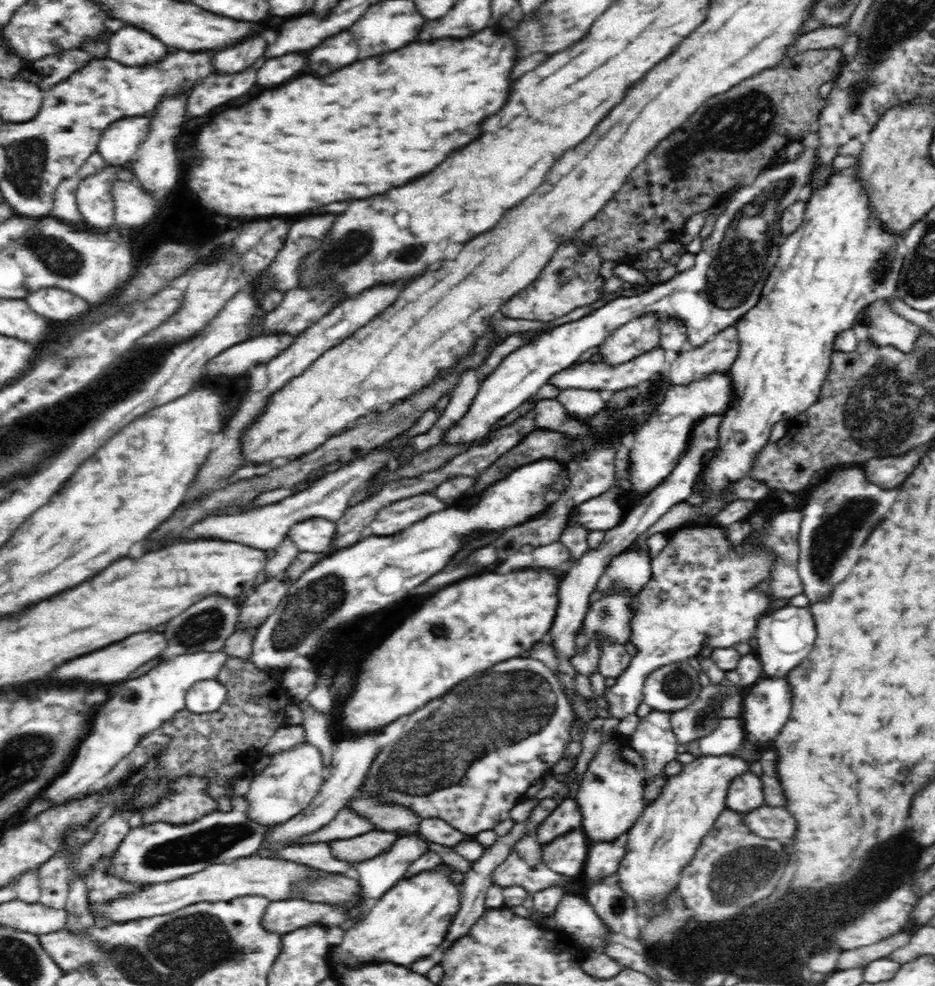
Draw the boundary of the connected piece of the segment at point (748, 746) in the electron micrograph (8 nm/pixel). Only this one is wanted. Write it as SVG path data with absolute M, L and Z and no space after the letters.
M744 738L744 754L740 754L740 756L737 754L734 756L731 754L724 754L724 756L700 754L696 756L690 764L684 765L678 774L668 778L659 795L647 803L634 826L627 832L626 852L619 862L614 877L617 879L620 892L623 892L632 901L637 915L642 916L642 919L654 918L656 910L666 904L670 892L676 890L676 886L681 881L682 873L697 856L698 849L704 843L706 834L713 828L714 822L717 821L721 812L727 808L725 800L732 778L740 776L742 772L748 770L748 764L744 760L748 752L754 756L756 746Z

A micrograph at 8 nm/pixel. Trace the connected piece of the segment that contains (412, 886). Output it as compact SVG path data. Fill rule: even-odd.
M440 868L400 879L365 915L345 928L342 942L332 948L334 962L346 968L358 968L372 962L394 962L409 967L412 962L430 956L436 950L434 946L444 942L450 920L460 906L458 884L454 886L448 880L449 876L444 876L444 870Z

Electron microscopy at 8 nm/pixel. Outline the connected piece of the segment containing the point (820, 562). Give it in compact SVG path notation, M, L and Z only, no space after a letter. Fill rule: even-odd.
M852 465L852 468L838 470L830 474L822 484L816 484L816 488L810 492L806 504L802 509L802 522L799 526L799 555L797 564L797 573L802 581L803 594L808 598L810 605L816 605L830 596L836 584L840 584L856 566L860 560L860 550L864 542L868 540L870 532L884 520L892 504L896 502L900 494L900 486L885 488L878 486L870 478L868 472L864 472L858 465Z

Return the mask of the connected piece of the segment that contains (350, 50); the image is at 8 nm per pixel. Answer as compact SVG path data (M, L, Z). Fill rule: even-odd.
M340 32L328 38L318 48L312 48L308 54L310 70L314 70L320 76L338 70L346 64L352 64L356 60L358 60L358 46L350 32Z

